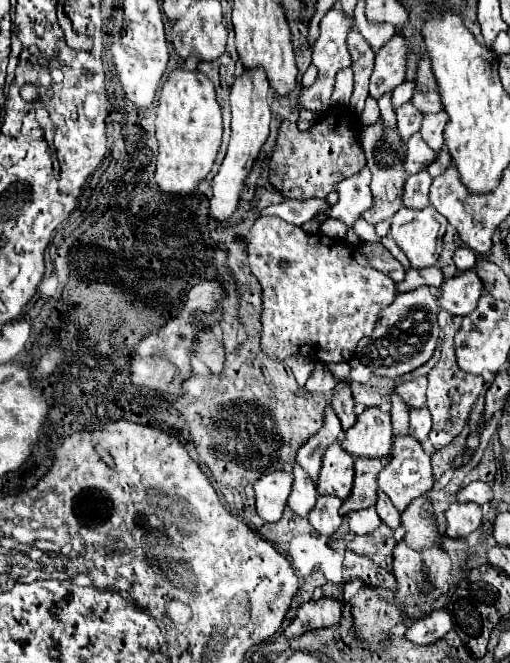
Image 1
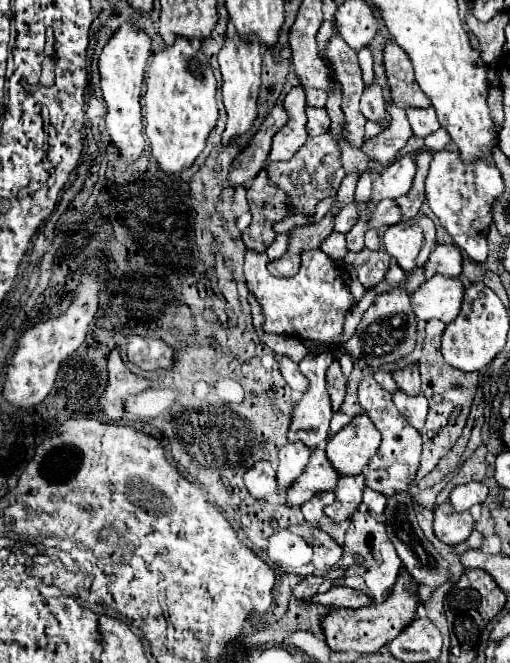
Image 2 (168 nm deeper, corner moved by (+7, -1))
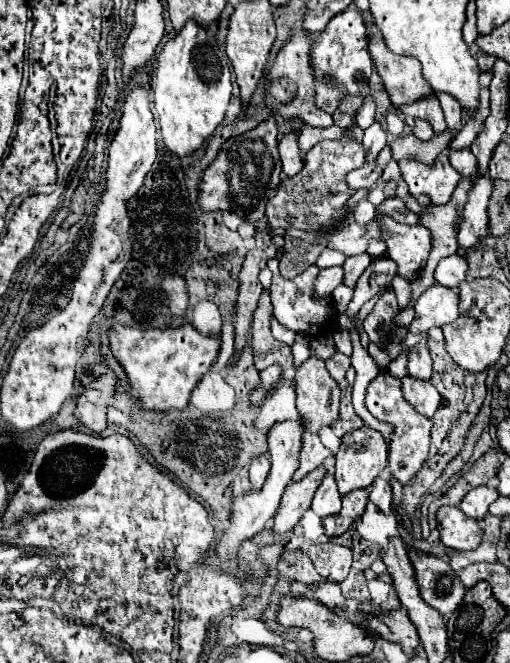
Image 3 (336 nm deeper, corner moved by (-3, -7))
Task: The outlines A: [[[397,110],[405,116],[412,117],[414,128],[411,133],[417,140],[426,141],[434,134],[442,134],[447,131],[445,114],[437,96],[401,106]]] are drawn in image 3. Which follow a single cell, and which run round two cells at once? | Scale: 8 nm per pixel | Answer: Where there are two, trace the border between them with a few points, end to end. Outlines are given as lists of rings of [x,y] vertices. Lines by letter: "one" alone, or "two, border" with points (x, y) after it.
A: two, border (413, 120), (415, 118), (423, 119), (434, 133)

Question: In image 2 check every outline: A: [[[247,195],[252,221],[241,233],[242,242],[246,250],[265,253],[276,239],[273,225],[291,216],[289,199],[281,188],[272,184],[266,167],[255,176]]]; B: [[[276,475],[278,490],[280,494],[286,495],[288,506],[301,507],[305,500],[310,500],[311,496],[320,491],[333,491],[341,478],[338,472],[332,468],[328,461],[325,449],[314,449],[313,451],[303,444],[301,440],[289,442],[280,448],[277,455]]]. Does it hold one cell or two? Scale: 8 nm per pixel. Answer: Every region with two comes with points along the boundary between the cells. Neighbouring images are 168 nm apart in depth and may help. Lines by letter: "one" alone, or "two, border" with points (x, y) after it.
A: one
B: two, border (313, 451), (301, 473), (285, 490), (285, 493)

